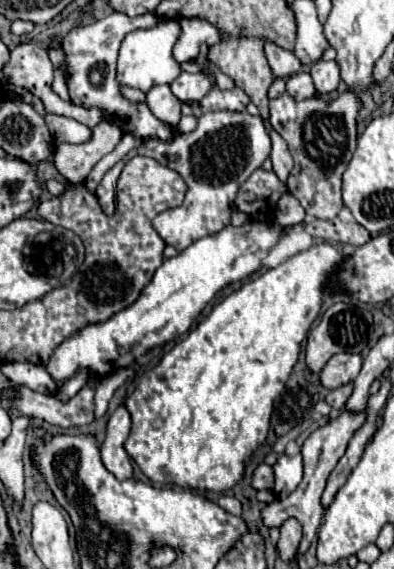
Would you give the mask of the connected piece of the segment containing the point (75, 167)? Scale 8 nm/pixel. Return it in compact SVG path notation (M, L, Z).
M103 121L93 129L93 137L83 145L57 145L55 147L55 167L57 171L73 183L83 183L93 169L93 165L115 149L121 141L119 127L115 123Z

